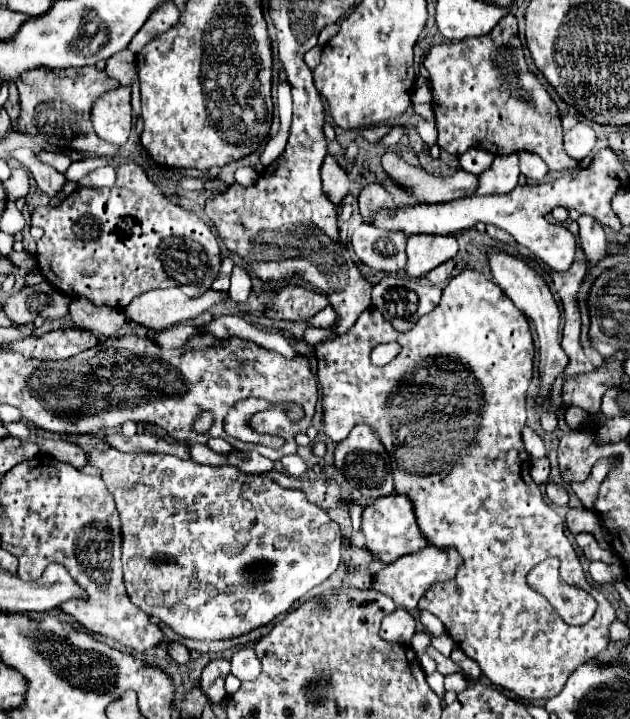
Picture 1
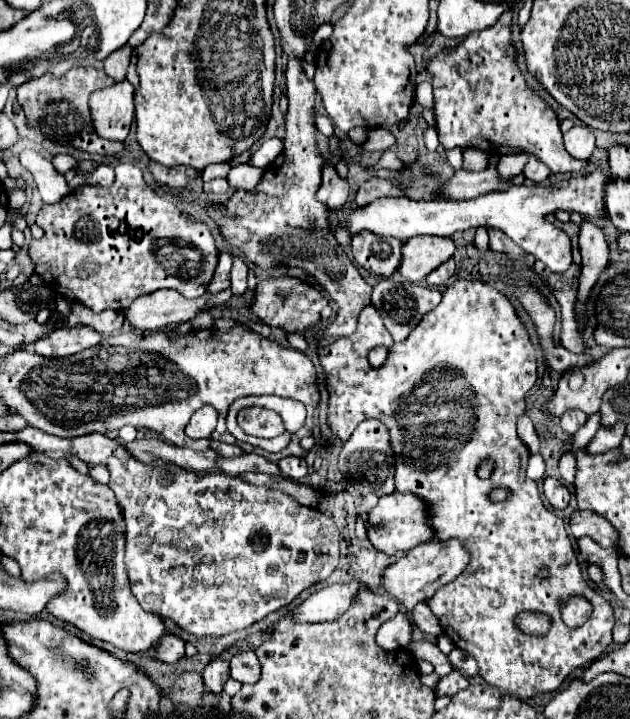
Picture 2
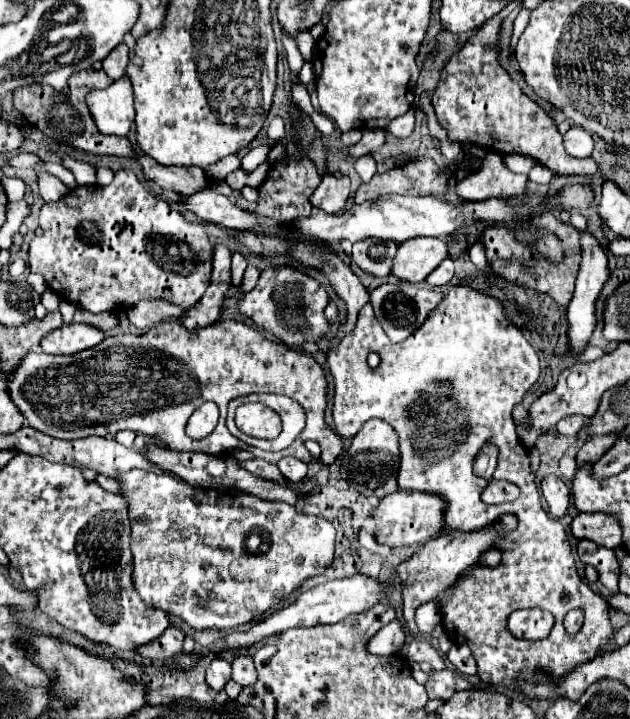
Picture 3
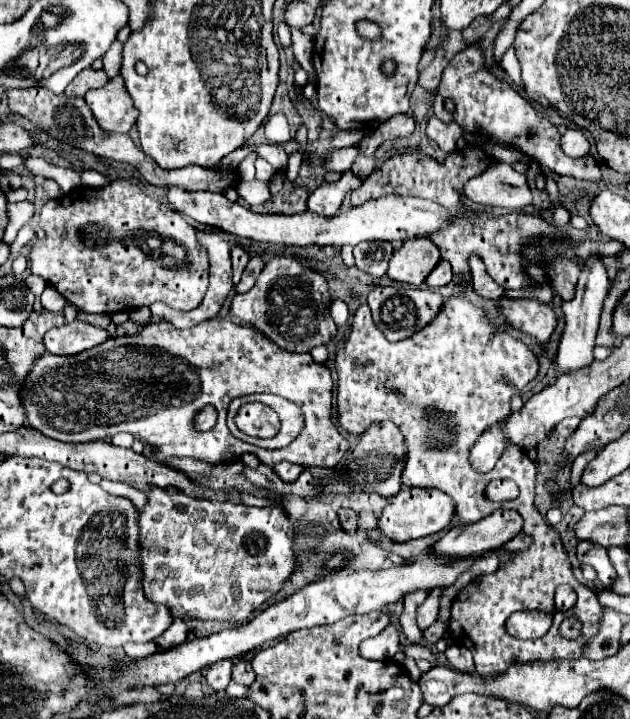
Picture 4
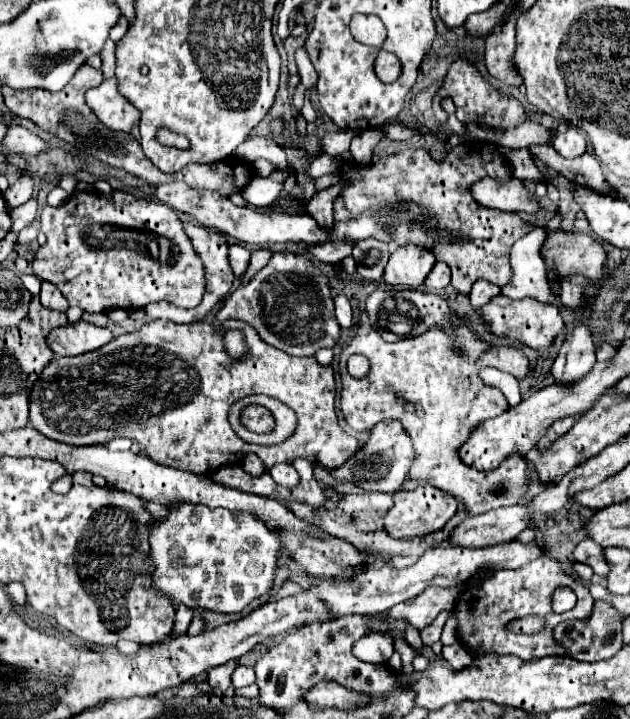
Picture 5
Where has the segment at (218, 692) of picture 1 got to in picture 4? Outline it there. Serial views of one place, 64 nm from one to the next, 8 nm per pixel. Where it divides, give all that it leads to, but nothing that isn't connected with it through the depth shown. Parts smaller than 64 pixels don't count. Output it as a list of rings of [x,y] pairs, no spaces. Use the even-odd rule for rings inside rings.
[[[220,660],[218,664],[212,664],[210,668],[212,670],[216,670],[216,672],[212,672],[210,676],[214,676],[214,682],[210,682],[210,678],[206,678],[208,680],[208,684],[214,688],[214,690],[226,690],[226,686],[230,684],[230,674],[232,674],[232,660]],[[228,680],[228,684],[224,684]]]

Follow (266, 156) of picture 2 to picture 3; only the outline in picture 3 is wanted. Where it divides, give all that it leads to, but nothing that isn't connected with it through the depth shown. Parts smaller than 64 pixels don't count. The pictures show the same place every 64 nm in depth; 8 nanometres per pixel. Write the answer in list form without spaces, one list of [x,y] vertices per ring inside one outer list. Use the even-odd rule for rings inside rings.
[[[270,146],[252,148],[252,150],[242,158],[242,166],[240,166],[240,168],[242,168],[246,174],[252,174],[258,164],[266,162],[266,152],[268,152],[268,148],[270,148]]]

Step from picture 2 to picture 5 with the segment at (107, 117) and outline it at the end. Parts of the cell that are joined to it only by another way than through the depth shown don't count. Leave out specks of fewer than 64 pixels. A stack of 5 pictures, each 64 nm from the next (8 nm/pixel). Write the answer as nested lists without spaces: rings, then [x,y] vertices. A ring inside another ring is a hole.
[[[116,78],[104,80],[100,86],[90,88],[86,92],[86,104],[94,110],[102,124],[114,130],[130,132],[130,128],[140,120],[138,108],[130,106],[130,102],[118,92]]]

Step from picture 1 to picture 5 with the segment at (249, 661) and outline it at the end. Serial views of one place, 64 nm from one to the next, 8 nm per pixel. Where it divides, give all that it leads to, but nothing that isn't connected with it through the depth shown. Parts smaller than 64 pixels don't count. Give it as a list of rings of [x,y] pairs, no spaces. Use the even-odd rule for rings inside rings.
[[[238,666],[232,674],[232,686],[234,688],[242,688],[242,686],[248,686],[256,680],[254,676],[254,668],[248,668],[248,666]]]

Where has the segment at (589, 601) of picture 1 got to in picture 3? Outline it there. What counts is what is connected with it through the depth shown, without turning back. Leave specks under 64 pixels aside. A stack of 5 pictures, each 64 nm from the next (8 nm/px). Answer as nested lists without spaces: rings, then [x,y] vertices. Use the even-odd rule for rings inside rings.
[[[570,610],[564,618],[564,628],[568,634],[576,634],[582,626],[582,612],[580,610]]]

